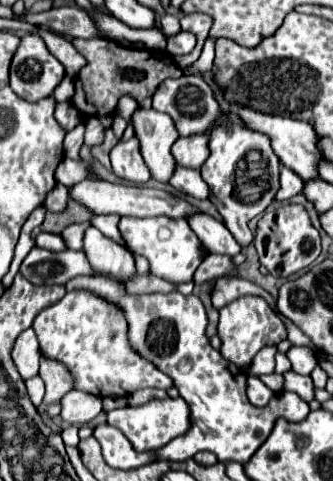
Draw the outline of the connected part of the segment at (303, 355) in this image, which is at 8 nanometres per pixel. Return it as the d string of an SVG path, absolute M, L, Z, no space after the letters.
M291 347L289 353L287 353L287 357L289 357L289 361L293 363L293 371L295 371L295 373L299 373L299 363L309 363L313 369L315 369L315 365L317 365L315 355L313 355L307 347Z

